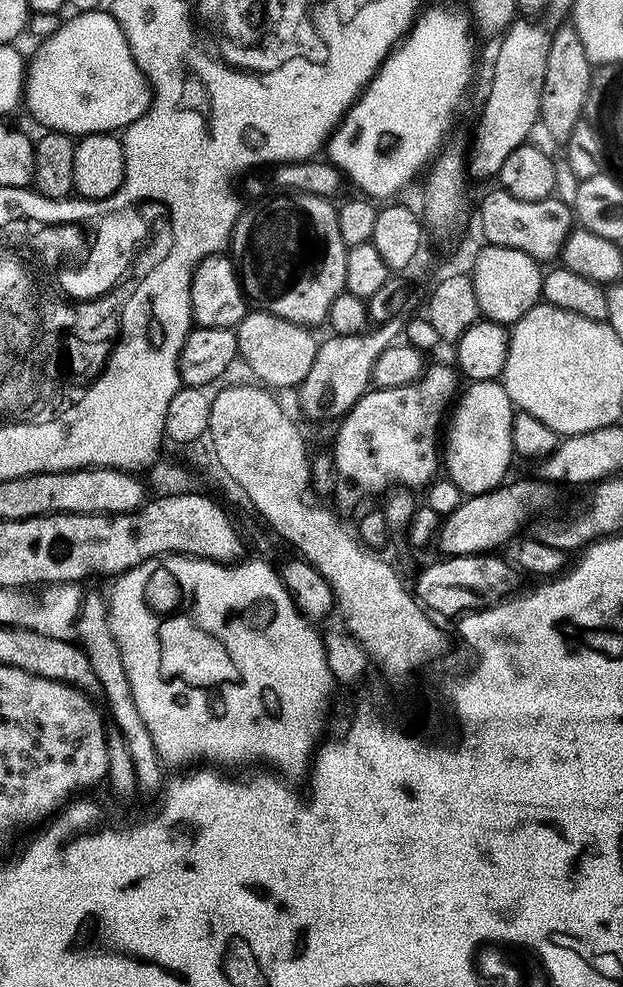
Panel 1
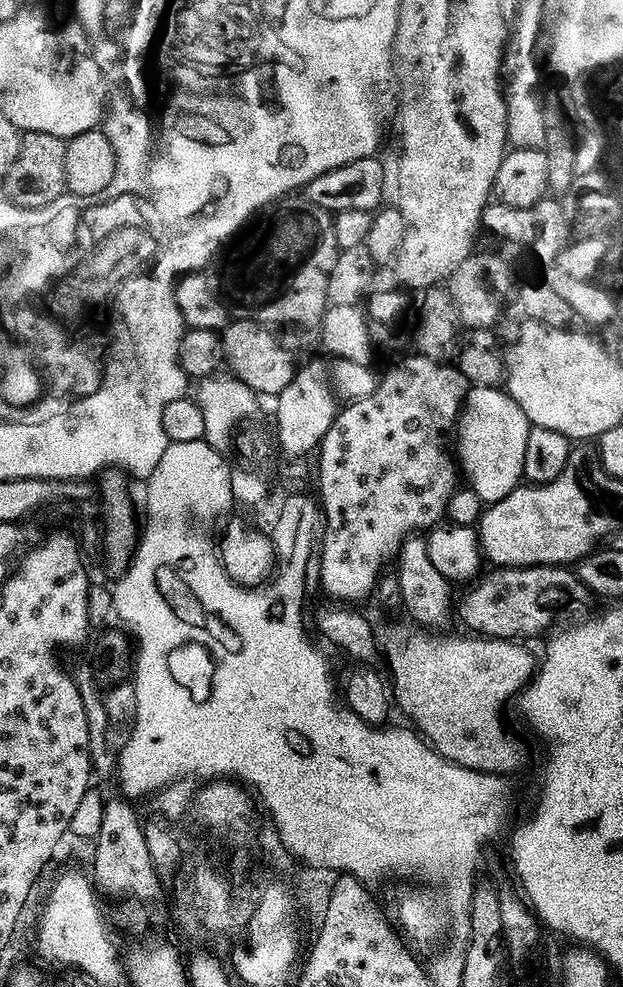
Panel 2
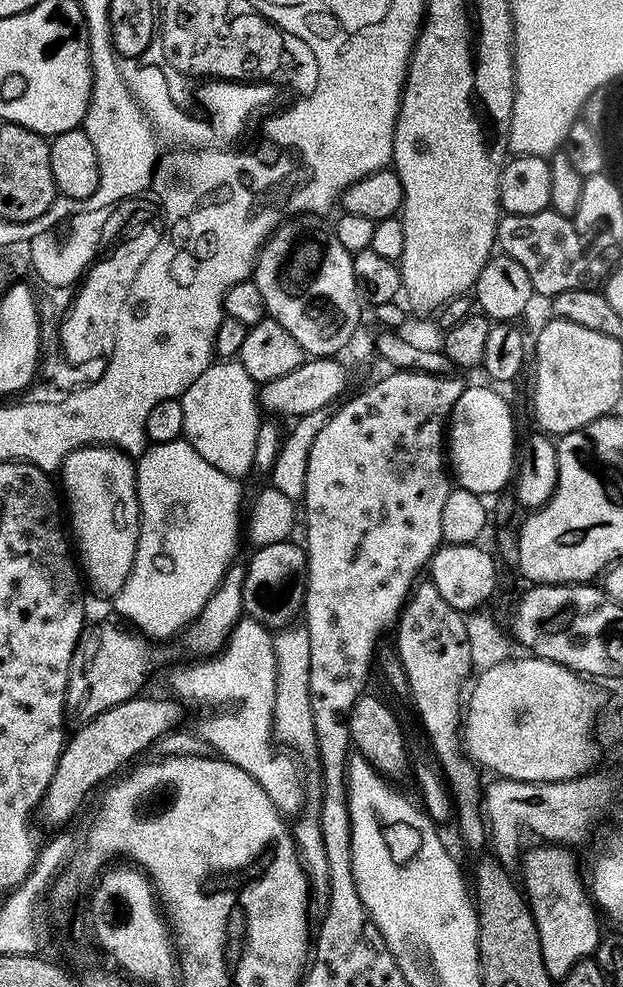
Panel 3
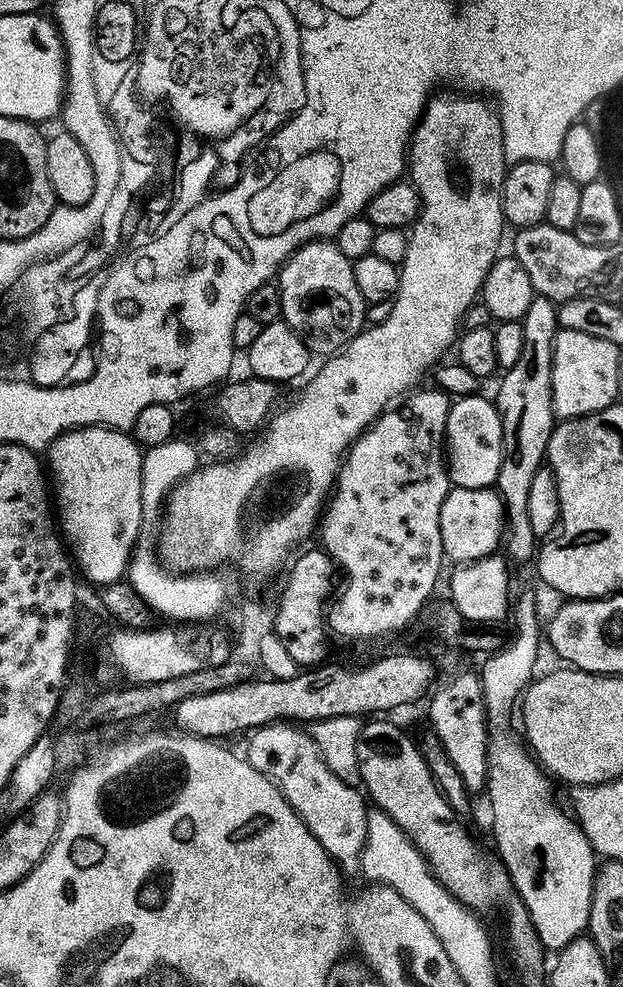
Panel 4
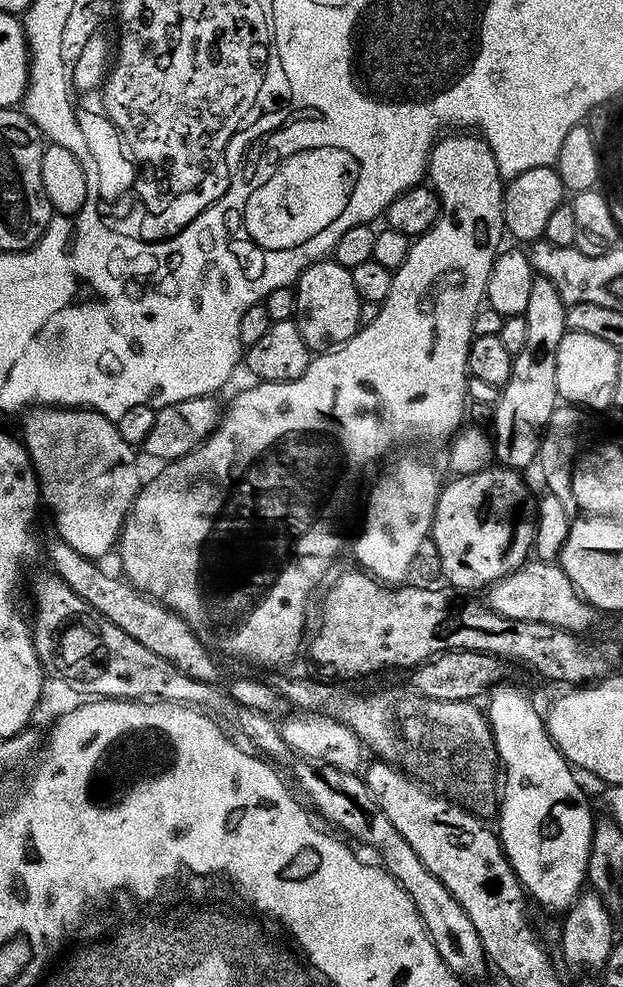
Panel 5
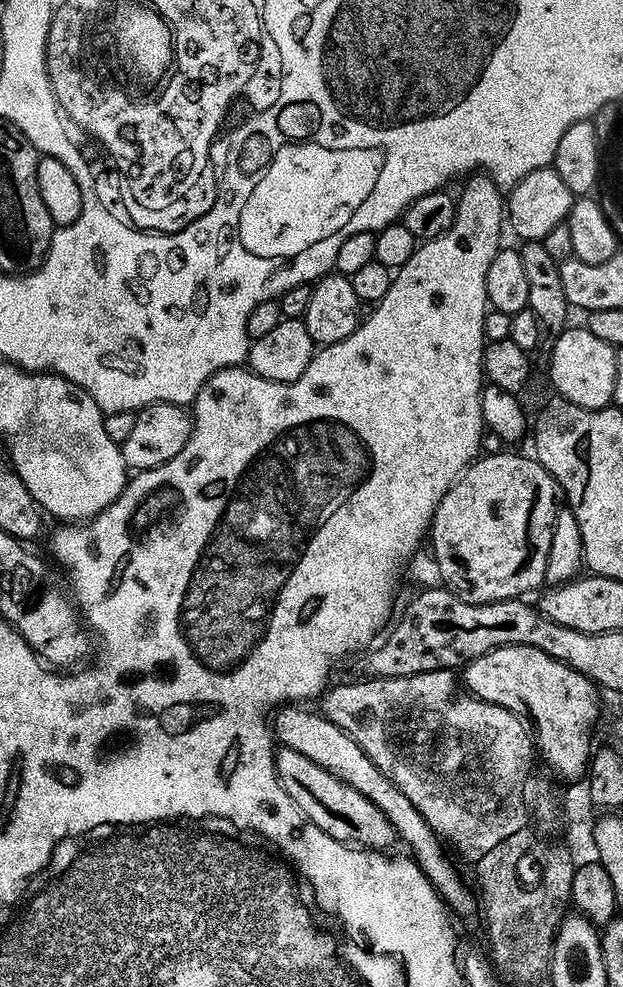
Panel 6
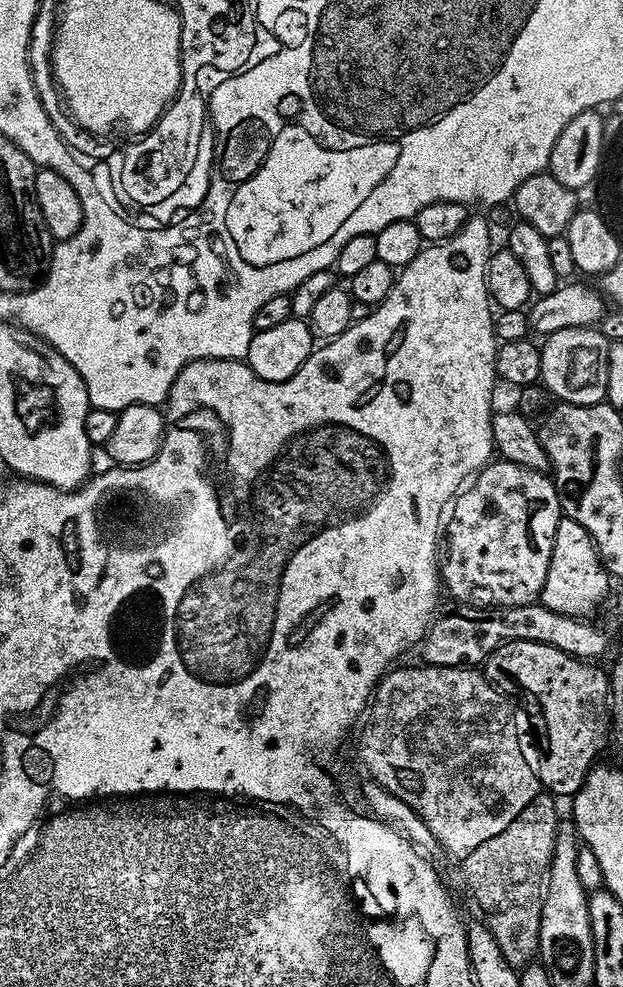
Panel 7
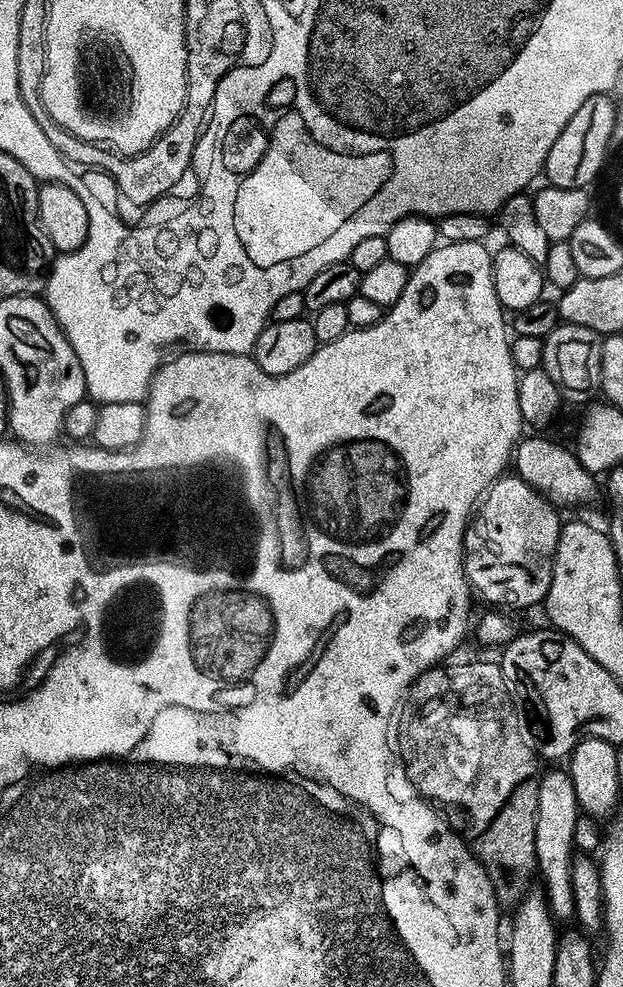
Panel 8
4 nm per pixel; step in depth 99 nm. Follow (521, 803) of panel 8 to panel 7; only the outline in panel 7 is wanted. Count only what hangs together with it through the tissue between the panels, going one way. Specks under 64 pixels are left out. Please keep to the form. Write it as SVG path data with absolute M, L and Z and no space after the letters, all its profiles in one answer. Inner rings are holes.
M542 790L502 834L482 842L460 862L462 876L484 912L485 924L494 934L503 957L515 968L525 967L539 951L545 886L560 825L556 804L557 799Z

